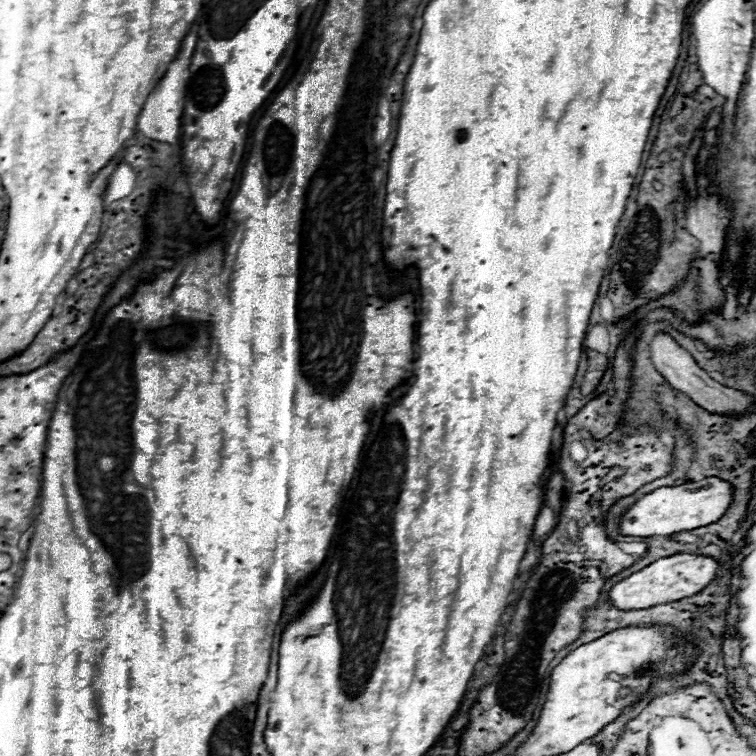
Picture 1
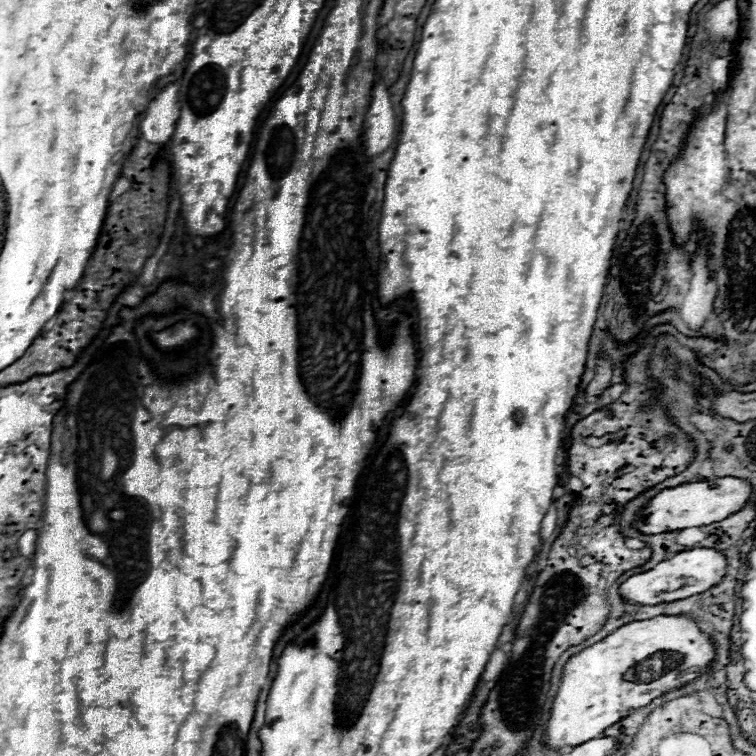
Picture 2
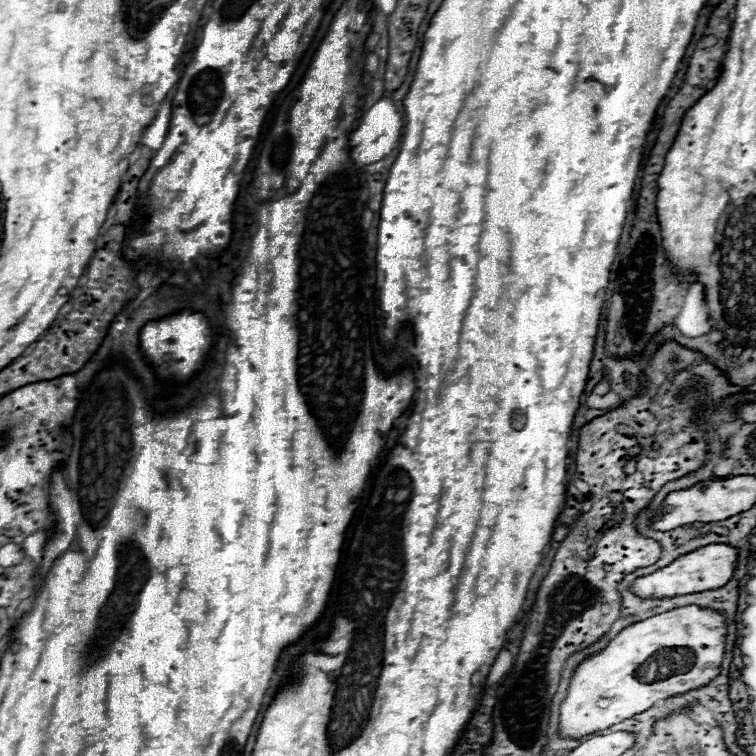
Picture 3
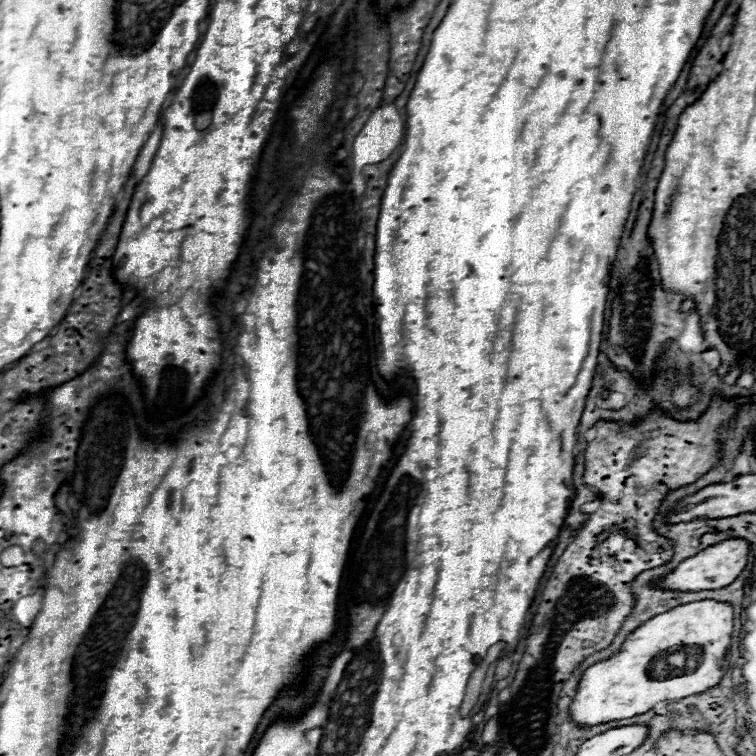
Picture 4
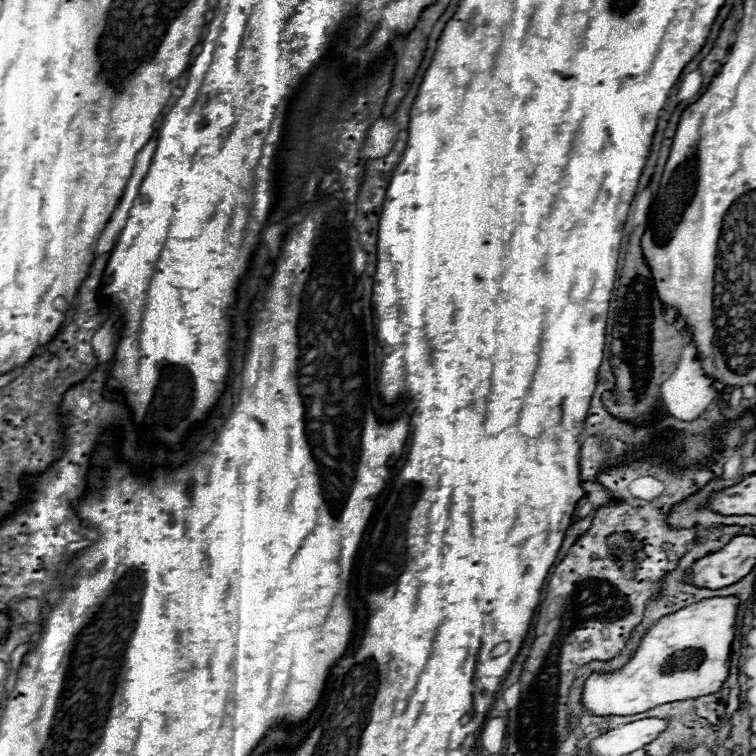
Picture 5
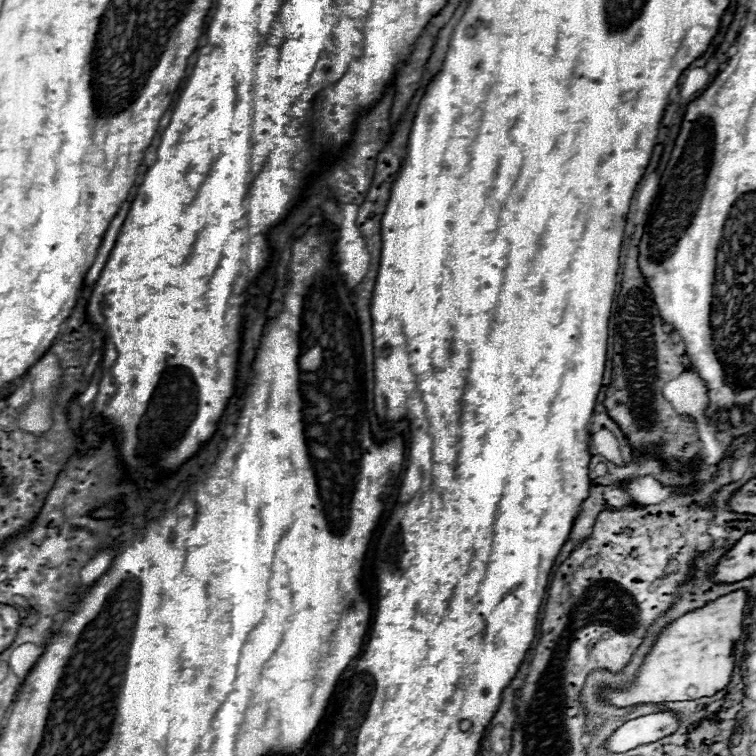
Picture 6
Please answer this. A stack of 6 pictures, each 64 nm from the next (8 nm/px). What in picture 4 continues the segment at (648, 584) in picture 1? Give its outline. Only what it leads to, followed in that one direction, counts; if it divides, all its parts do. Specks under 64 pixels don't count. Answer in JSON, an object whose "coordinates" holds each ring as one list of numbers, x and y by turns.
{"coordinates":[[732,538,718,546,710,546,698,552,696,556,684,560,682,564,678,564,678,568,672,574,668,574,660,582,660,586,670,590,686,590,686,592,696,592,700,588,724,588,744,572,748,564,748,552,750,552,750,542,744,538]]}

